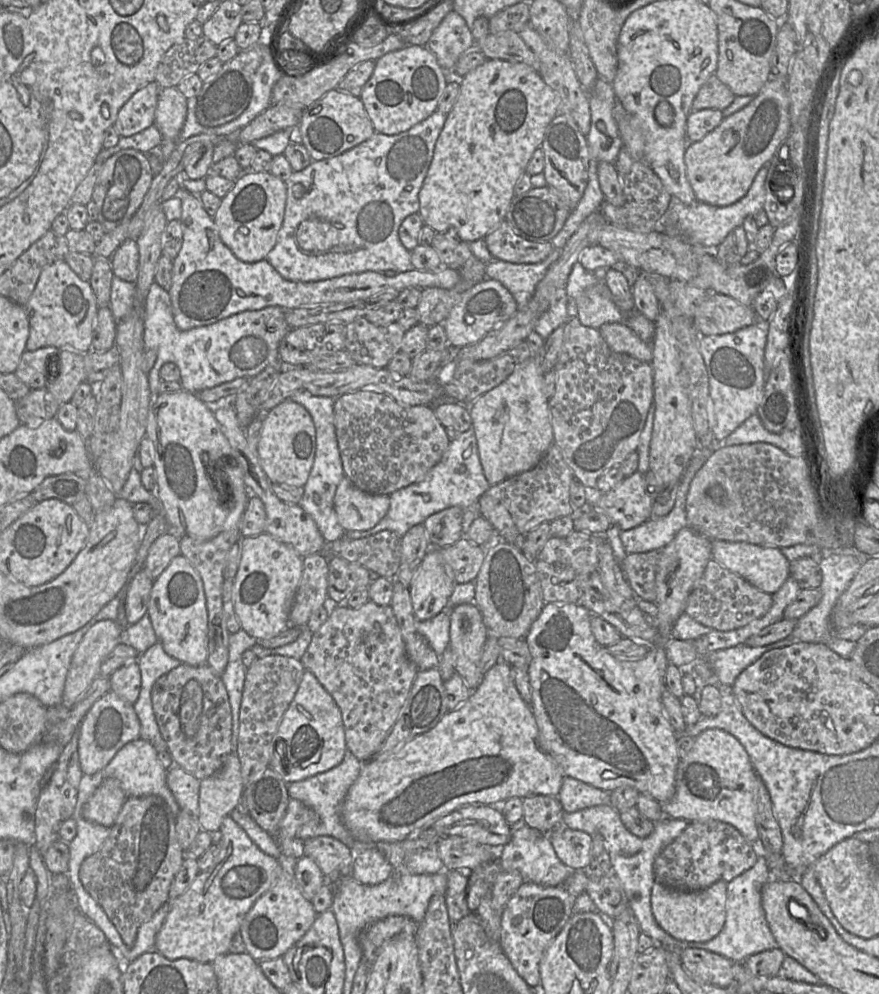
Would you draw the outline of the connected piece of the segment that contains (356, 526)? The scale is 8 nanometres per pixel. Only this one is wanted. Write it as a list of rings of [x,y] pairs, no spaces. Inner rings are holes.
[[[346,476],[338,484],[334,495],[334,510],[346,532],[372,529],[387,514],[389,506],[389,495],[361,491]]]

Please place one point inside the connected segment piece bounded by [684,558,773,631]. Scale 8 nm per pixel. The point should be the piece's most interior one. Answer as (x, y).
(722, 600)

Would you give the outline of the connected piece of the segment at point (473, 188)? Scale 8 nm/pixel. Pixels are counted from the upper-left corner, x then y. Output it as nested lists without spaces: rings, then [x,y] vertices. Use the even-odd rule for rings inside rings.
[[[487,59],[463,76],[457,100],[436,141],[433,159],[419,192],[419,215],[436,233],[455,228],[467,243],[485,238],[506,218],[514,187],[544,139],[546,128],[559,113],[560,95],[531,66]]]

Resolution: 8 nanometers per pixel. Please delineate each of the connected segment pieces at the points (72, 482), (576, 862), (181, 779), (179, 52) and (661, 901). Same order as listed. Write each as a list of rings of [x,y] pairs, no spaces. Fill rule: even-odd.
[[[73,473],[49,476],[31,493],[35,501],[58,499],[73,505],[86,496],[86,480]]]
[[[558,827],[549,833],[556,855],[572,871],[585,870],[591,860],[592,836],[585,831]]]
[[[179,766],[167,770],[166,783],[181,810],[197,818],[199,809],[200,780]]]
[[[204,35],[196,39],[184,38],[181,42],[177,42],[166,52],[158,65],[155,82],[161,88],[177,87],[183,78],[187,75],[197,73],[201,65],[217,54],[217,45],[211,42]]]
[[[719,880],[697,891],[673,889],[658,882],[651,890],[651,909],[658,925],[680,941],[707,942],[722,930],[726,920],[727,883]]]

